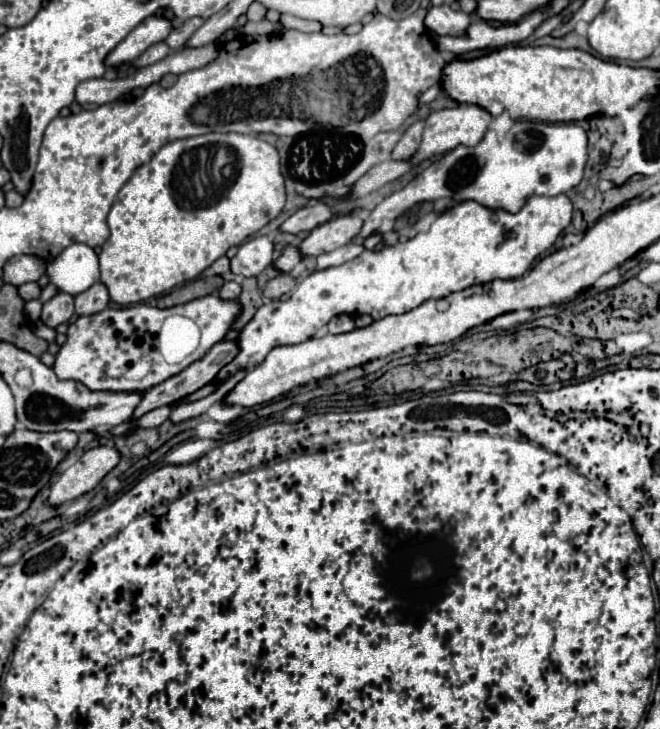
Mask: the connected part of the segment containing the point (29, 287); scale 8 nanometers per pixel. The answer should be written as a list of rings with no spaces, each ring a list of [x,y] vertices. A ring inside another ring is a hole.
[[[25,283],[25,285],[19,287],[19,295],[21,295],[25,301],[39,299],[39,295],[41,295],[41,287],[39,287],[39,283]]]

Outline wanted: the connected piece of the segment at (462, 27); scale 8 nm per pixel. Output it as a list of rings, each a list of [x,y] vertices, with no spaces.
[[[447,5],[431,7],[425,17],[425,27],[437,35],[461,37],[461,35],[465,35],[465,31],[471,23],[473,23],[471,15],[467,15],[463,11],[453,11]]]

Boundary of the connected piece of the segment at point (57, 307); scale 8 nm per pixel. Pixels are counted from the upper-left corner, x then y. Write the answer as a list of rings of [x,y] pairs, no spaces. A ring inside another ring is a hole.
[[[57,293],[51,301],[47,301],[47,303],[43,305],[41,321],[43,321],[47,327],[57,327],[57,325],[61,325],[61,323],[67,323],[73,313],[75,313],[73,297],[67,295],[67,293]]]

